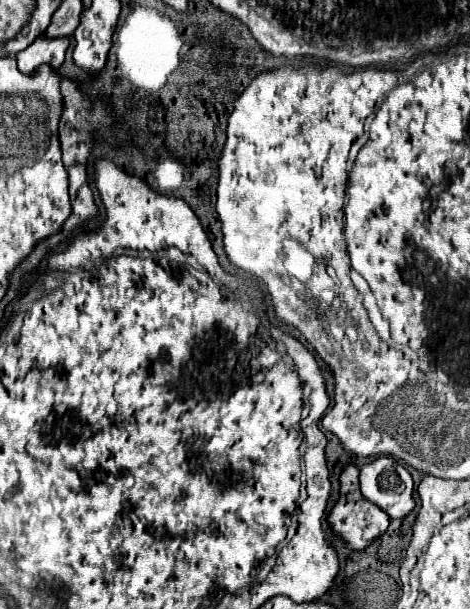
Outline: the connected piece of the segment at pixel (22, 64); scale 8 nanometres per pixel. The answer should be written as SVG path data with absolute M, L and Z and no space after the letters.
M39 37L33 45L29 45L25 51L17 53L17 69L21 73L31 75L39 65L47 63L53 69L59 69L59 65L65 59L65 51L69 47L69 39L47 39L47 37Z

